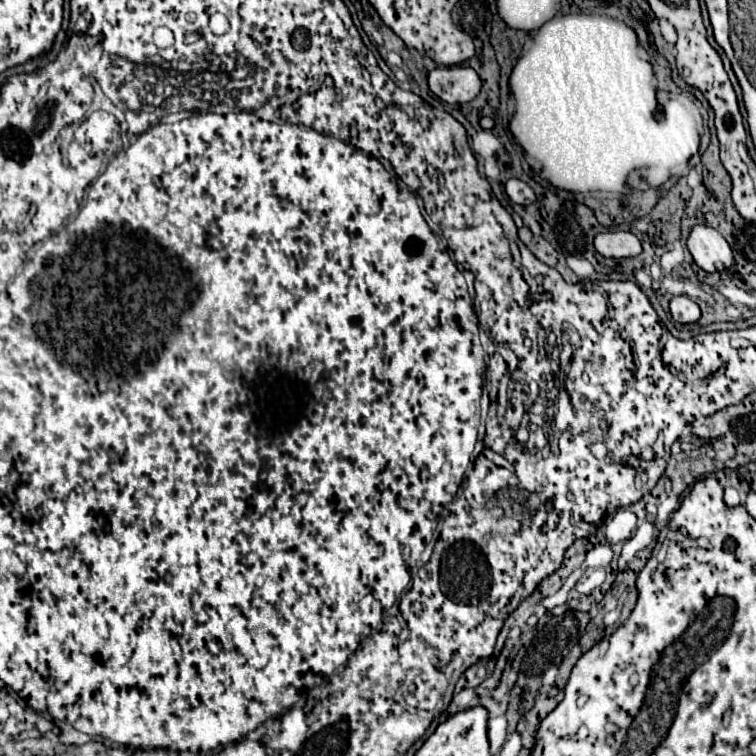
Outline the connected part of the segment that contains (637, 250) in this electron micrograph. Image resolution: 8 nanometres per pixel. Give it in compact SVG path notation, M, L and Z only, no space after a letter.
M604 232L594 240L596 250L606 258L634 258L642 254L640 240L632 232Z

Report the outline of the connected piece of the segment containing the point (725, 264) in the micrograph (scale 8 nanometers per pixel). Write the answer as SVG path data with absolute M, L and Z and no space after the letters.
M694 226L688 238L694 262L706 272L722 272L734 264L734 254L726 238L710 226Z

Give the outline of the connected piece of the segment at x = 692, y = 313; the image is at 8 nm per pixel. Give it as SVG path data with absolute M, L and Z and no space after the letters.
M674 296L670 300L670 314L680 324L694 324L700 320L700 308L688 296Z

